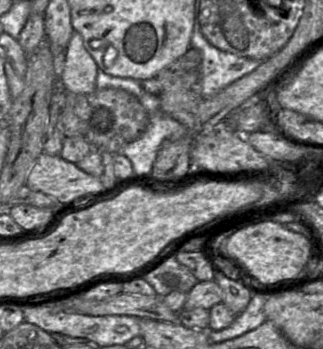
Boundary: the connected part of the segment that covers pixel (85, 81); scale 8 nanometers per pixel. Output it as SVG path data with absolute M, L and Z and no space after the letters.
M73 31L67 44L60 85L75 94L89 94L96 89L98 67L83 45L81 35Z

